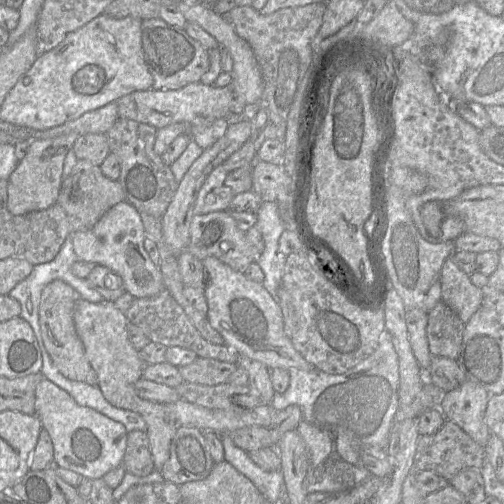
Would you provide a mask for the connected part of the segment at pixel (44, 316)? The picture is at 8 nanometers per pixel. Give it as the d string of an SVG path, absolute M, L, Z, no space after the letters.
M53 280L44 287L39 305L41 336L54 366L63 376L97 386L97 374L86 357L74 324L74 308L78 298L76 290L63 280Z

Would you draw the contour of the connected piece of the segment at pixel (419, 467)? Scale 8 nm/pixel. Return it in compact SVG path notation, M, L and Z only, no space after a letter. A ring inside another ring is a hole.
M446 420L435 434L419 436L414 456L414 468L417 471L433 471L450 481L464 469L481 469L485 460L484 448L478 445L457 424Z

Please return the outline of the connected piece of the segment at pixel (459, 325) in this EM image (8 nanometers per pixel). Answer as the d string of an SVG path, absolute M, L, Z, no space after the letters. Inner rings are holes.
M444 302L428 313L426 334L432 356L456 360L460 351L465 323Z

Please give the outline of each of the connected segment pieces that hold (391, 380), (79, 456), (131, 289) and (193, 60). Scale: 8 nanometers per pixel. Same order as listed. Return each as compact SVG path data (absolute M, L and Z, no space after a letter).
M387 329L383 331L376 350L343 374L328 374L317 368L308 371L290 368L288 372L288 389L284 393L275 392L270 405L275 411L290 405L301 409L302 419L296 430L309 453L307 493L335 493L359 485L371 476L361 465L362 449L382 447L387 451L398 410L399 361L391 334Z
M43 378L35 389L35 415L51 437L56 466L94 480L123 463L128 434L125 426L92 408L79 405L68 392L47 378Z
M124 200L115 204L92 228L77 231L71 236L73 249L79 260L103 265L116 272L122 278L125 290L133 297L143 298L155 296L165 288L159 267L153 263L144 247L146 234L140 213L128 201Z
M160 18L142 20L141 28L144 59L153 77L153 89L178 90L188 84L200 82L210 66L209 51L206 48L184 29L170 25Z

